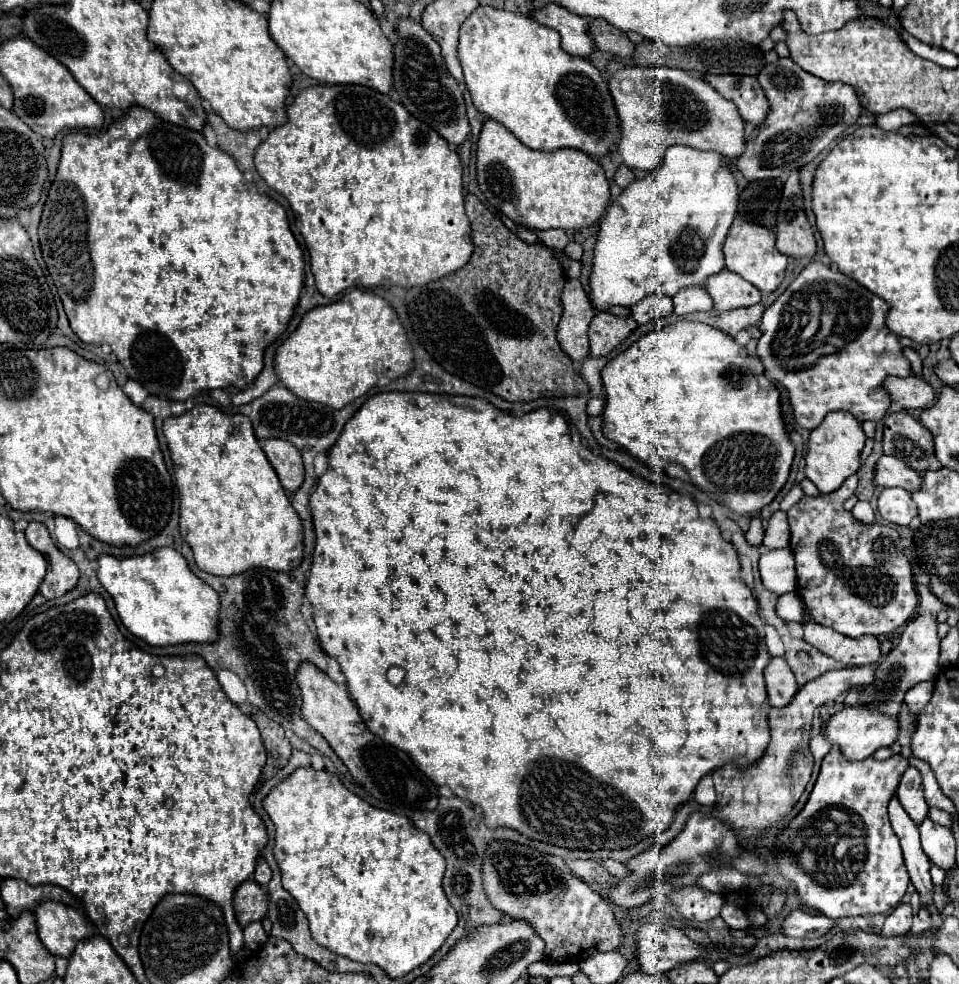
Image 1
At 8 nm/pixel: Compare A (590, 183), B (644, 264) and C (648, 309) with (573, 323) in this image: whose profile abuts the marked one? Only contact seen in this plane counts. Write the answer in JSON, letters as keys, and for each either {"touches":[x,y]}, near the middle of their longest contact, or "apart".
{"A":"apart","B":{"touches":[590,302]},"C":"apart"}

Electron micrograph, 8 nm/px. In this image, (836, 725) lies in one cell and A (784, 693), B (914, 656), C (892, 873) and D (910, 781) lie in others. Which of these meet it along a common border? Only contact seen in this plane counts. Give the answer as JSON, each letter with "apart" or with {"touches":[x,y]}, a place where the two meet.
{"A":"apart","B":{"touches":[876,709]},"C":{"touches":[845,758]},"D":"apart"}

